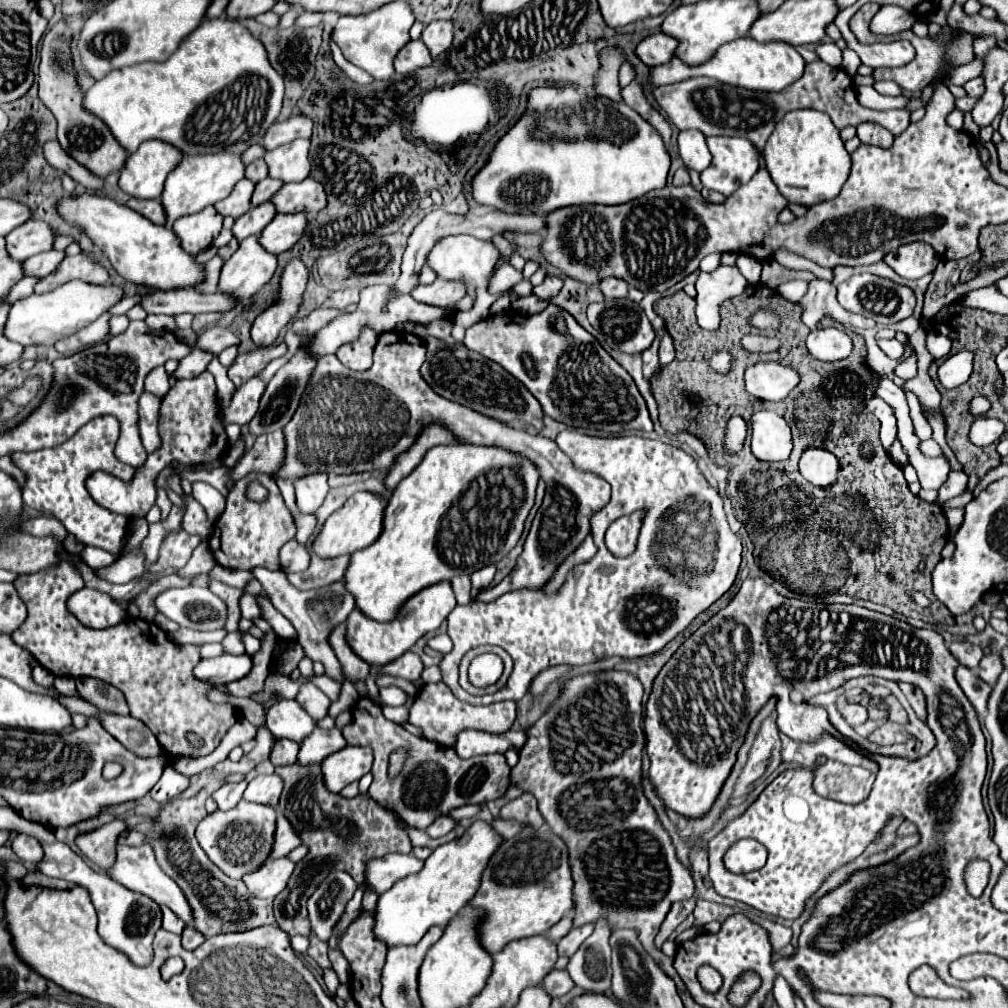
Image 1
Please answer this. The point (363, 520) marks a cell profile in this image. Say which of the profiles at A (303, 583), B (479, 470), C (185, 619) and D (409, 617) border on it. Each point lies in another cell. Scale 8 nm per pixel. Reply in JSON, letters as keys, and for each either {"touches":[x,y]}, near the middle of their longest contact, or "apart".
{"A":{"touches":[328,558]},"B":{"touches":[378,534]},"C":"apart","D":"apart"}

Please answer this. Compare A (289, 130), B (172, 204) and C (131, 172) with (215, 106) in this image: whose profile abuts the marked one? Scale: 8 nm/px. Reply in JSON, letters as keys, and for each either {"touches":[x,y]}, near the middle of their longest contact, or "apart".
{"A":{"touches":[266,131]},"B":{"touches":[210,153]},"C":{"touches":[157,140]}}

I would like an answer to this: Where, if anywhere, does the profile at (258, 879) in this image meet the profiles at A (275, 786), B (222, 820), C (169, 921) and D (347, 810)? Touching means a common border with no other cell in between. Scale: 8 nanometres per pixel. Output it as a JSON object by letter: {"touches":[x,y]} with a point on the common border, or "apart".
{"A":"apart","B":{"touches":[252,870]},"C":"apart","D":{"touches":[286,882]}}

